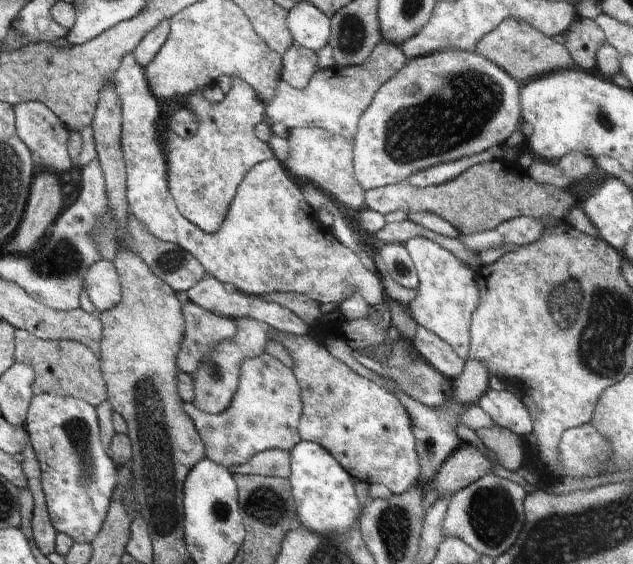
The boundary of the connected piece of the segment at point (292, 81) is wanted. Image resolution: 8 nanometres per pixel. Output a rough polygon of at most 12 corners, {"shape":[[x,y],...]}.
{"shape":[[296,43],[283,54],[282,80],[304,89],[318,55]]}

